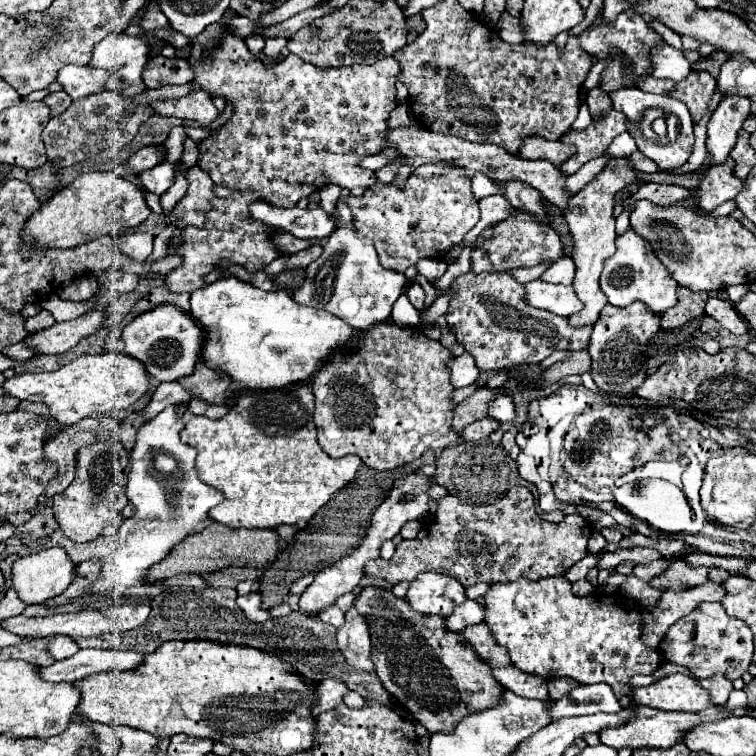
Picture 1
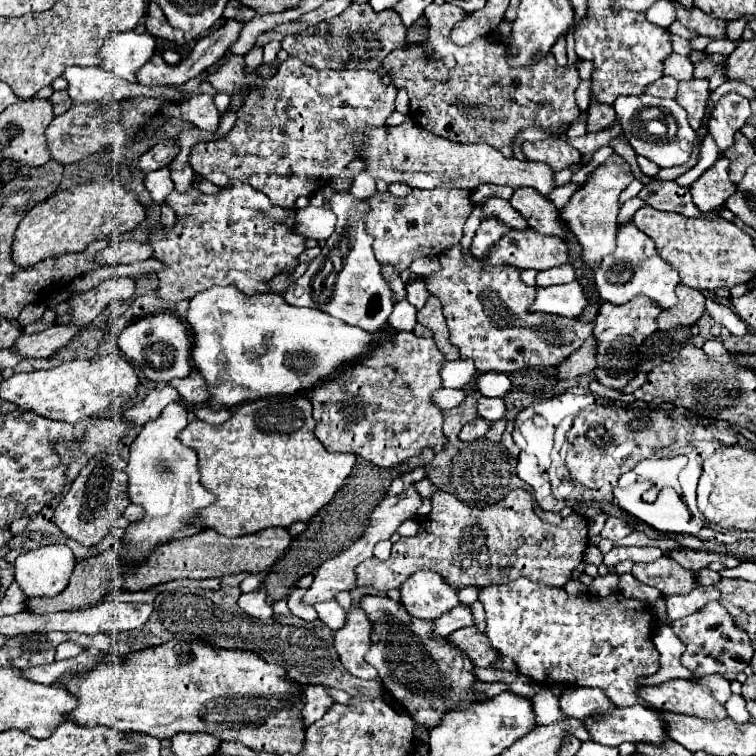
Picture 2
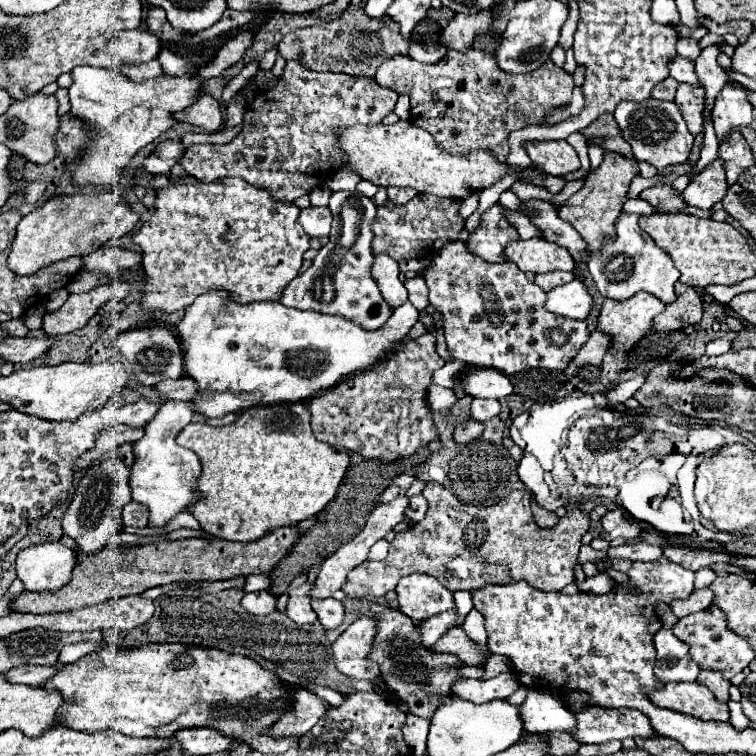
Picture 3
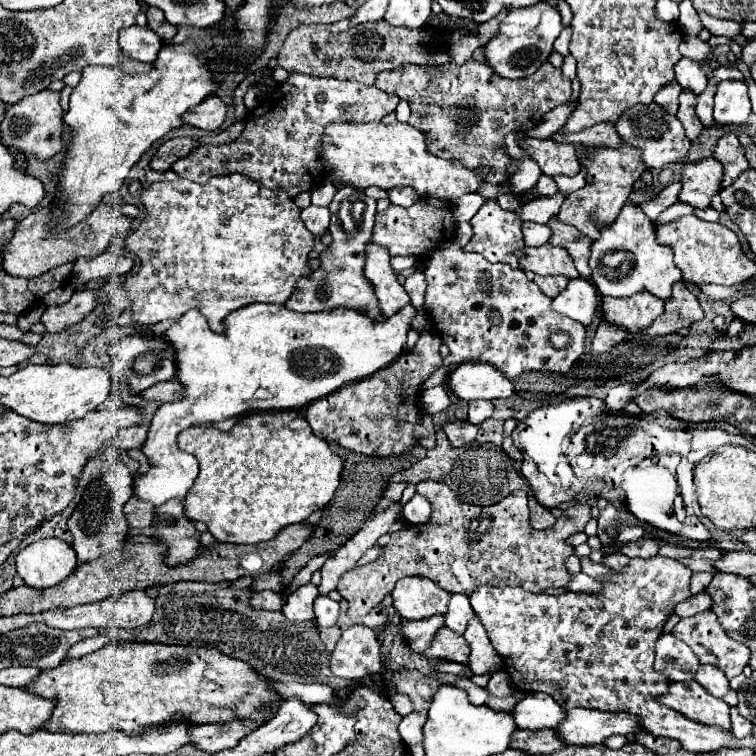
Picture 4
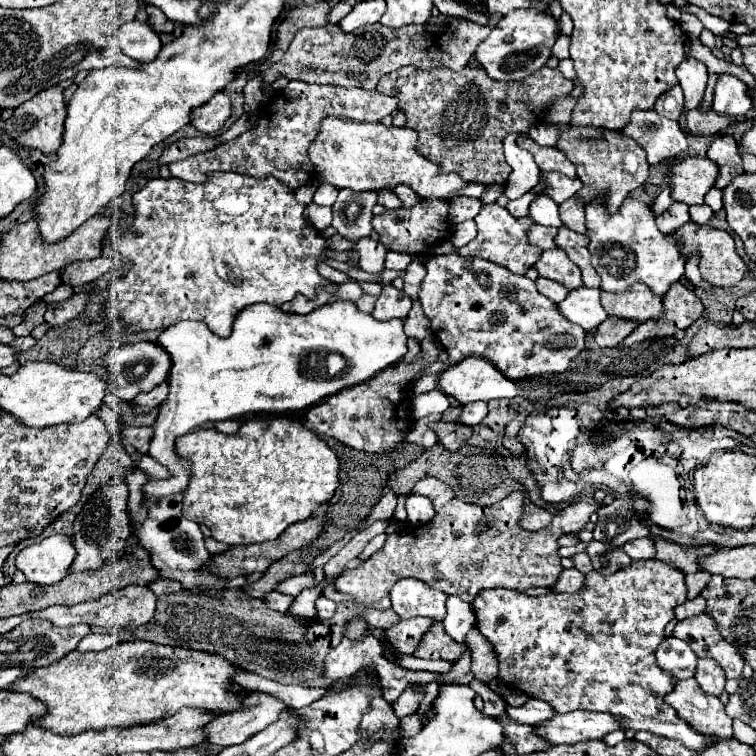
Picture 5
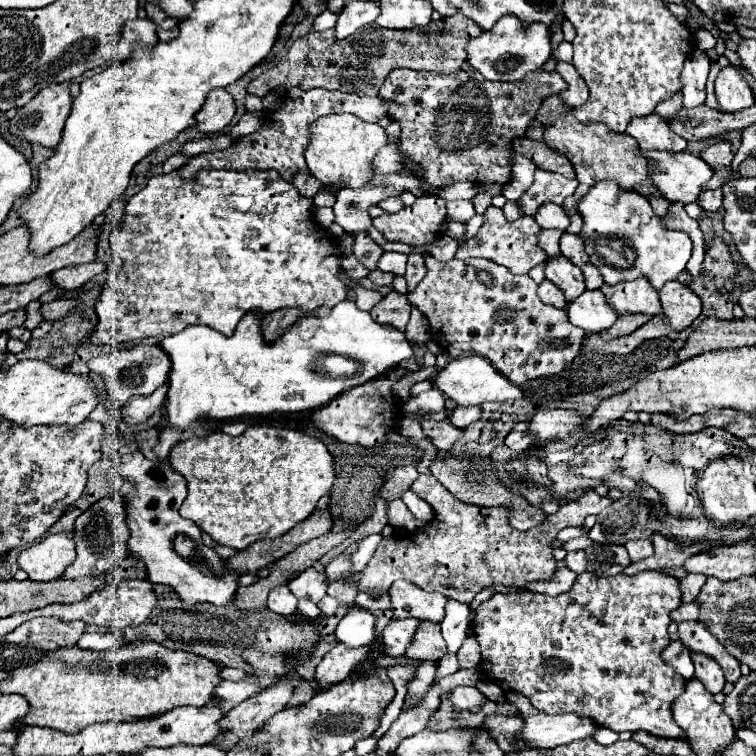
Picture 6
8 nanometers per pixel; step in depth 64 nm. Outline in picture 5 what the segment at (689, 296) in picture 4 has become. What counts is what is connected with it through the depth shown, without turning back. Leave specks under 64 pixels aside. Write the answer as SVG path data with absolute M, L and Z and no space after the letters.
M682 282L670 286L670 290L662 298L662 304L664 304L664 312L658 318L640 324L626 340L622 340L620 348L632 346L634 342L642 342L648 338L672 336L676 330L686 330L704 312L702 302Z

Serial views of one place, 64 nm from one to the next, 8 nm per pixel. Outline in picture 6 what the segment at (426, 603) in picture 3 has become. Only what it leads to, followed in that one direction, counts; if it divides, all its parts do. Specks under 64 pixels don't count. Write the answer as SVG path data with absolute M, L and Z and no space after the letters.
M396 580L390 588L394 618L418 618L430 622L442 622L444 618L444 596L436 592L424 592L408 580Z

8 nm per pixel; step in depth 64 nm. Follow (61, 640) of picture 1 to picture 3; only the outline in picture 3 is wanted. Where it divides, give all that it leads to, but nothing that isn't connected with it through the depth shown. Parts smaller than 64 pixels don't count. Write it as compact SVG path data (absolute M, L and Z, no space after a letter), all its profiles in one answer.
M78 642L78 644L68 644L68 646L64 646L62 648L62 652L60 652L60 662L62 664L72 664L72 662L76 662L76 660L80 660L82 656L86 656L86 654L90 654L90 652L94 652L96 650L96 644L94 642Z

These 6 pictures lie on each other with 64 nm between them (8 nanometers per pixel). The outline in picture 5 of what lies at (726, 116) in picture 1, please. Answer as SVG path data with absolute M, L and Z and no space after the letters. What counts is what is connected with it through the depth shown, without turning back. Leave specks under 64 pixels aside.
M720 74L714 90L714 102L712 108L718 114L728 116L742 116L752 108L752 96L748 92L748 86L730 74Z

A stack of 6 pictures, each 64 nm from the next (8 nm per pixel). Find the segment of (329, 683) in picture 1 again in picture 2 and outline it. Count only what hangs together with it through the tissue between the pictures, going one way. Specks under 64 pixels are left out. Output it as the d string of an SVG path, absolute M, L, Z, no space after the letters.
M304 686L302 694L306 698L302 708L302 722L304 728L308 728L326 714L326 710L332 706L332 698L328 696L328 688L324 686Z

